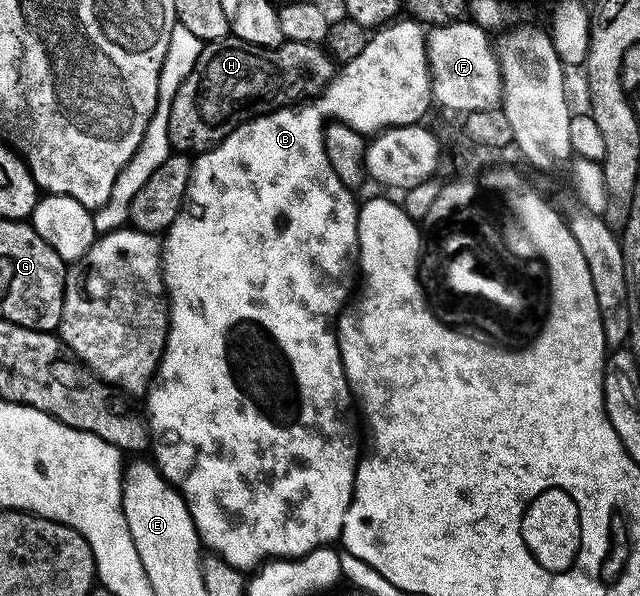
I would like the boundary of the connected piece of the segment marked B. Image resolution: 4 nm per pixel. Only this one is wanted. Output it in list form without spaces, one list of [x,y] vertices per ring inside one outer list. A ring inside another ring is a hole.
[[[397,18],[391,24],[375,29],[366,42],[366,50],[362,50],[362,54],[358,54],[358,58],[354,58],[349,64],[343,65],[327,88],[311,102],[285,106],[265,112],[262,116],[253,116],[239,124],[221,144],[216,144],[195,157],[184,209],[162,236],[164,284],[169,303],[168,341],[156,370],[156,379],[146,393],[146,419],[151,463],[182,494],[190,510],[190,518],[194,518],[201,545],[209,553],[230,562],[230,566],[241,570],[255,570],[273,558],[295,560],[298,556],[313,552],[315,548],[332,546],[340,540],[340,532],[346,522],[346,510],[350,506],[352,491],[356,485],[358,451],[356,452],[356,424],[352,421],[354,397],[344,373],[340,343],[336,341],[336,321],[353,295],[352,279],[357,279],[358,276],[360,214],[358,200],[352,197],[355,196],[353,189],[337,180],[334,170],[328,164],[324,149],[324,129],[329,122],[339,122],[362,134],[379,134],[385,128],[420,124],[428,107],[433,107],[433,104],[432,72],[428,68],[425,25],[413,18]]]

